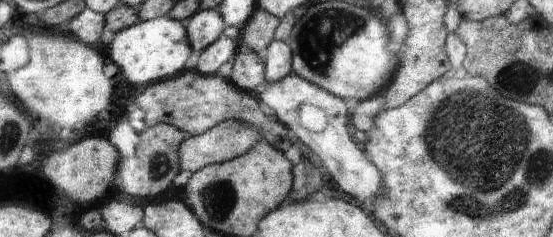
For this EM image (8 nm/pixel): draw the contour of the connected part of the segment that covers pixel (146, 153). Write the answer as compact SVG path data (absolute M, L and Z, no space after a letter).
M157 124L142 134L143 146L137 148L133 162L137 162L137 168L145 168L147 172L151 170L151 184L147 190L143 190L143 198L153 198L163 194L177 176L180 159L177 148L181 148L183 140L189 134L169 124Z

